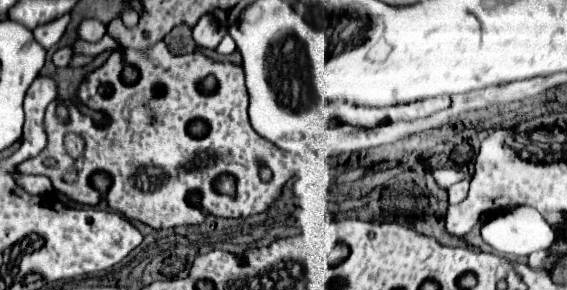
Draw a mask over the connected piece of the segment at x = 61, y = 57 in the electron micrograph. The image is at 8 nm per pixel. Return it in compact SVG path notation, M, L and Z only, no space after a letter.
M68 46L64 50L58 50L54 54L54 64L60 66L60 68L66 68L70 62L72 62L72 56L74 56L74 50L70 50Z

